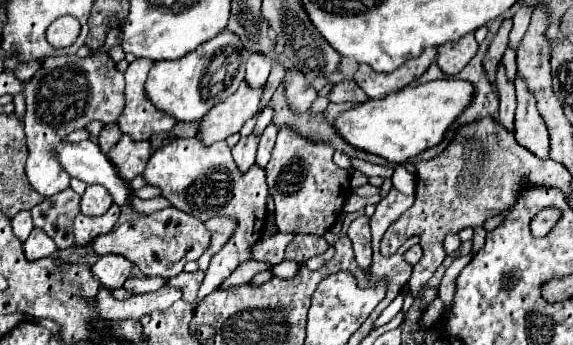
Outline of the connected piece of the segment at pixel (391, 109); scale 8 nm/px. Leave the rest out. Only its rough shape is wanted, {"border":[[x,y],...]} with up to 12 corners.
{"border":[[460,80],[406,86],[342,112],[352,148],[402,164],[470,104]]}

